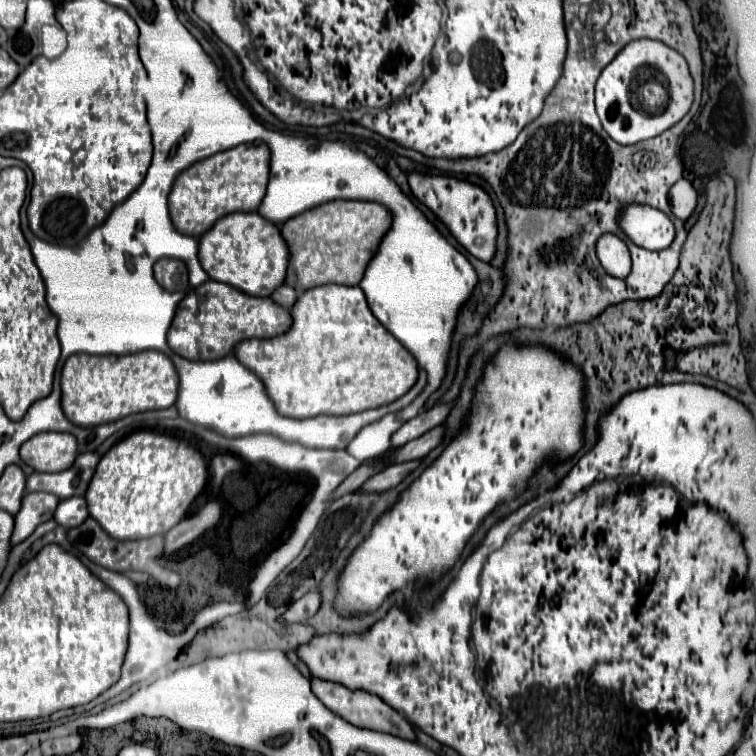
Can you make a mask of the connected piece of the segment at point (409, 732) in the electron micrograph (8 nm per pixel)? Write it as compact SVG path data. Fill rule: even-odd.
M312 676L312 692L332 710L336 712L338 716L342 716L344 720L360 726L360 728L370 728L370 730L378 730L378 732L388 732L388 734L394 734L394 736L400 736L400 738L408 738L408 740L416 740L414 736L414 730L410 726L410 722L400 714L396 712L392 706L388 706L380 696L376 694L370 694L366 690L350 690L346 688L344 684L338 684L338 682L330 682L330 680L320 680L316 676Z

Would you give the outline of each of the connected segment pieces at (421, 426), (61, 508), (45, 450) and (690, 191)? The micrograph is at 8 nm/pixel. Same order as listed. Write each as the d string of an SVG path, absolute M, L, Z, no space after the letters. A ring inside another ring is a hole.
M440 404L440 406L434 406L434 408L430 408L430 410L426 410L426 412L418 414L418 416L414 416L412 420L404 422L390 438L392 446L406 444L406 442L422 436L424 432L436 428L446 418L448 410L450 410L450 404Z
M66 498L60 500L56 512L54 512L54 520L64 526L64 528L76 528L80 526L84 520L88 518L88 508L86 508L86 500L84 498Z
M40 432L22 444L20 458L36 472L66 470L76 458L76 438L72 434Z
M680 178L670 188L670 206L672 206L672 214L680 220L686 220L694 212L694 208L696 208L696 190L686 178Z

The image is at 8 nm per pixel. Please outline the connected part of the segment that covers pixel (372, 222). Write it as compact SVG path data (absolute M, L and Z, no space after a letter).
M358 200L326 202L286 220L280 226L280 234L290 250L286 284L302 292L328 282L358 286L368 260L378 250L378 242L388 228L390 212L384 206Z

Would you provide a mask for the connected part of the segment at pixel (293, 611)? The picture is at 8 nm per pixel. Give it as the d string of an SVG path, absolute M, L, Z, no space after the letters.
M308 592L306 596L302 596L294 604L290 604L290 608L282 614L282 620L284 620L284 624L306 622L308 618L312 618L318 612L318 608L320 608L320 596L316 596L316 592Z

